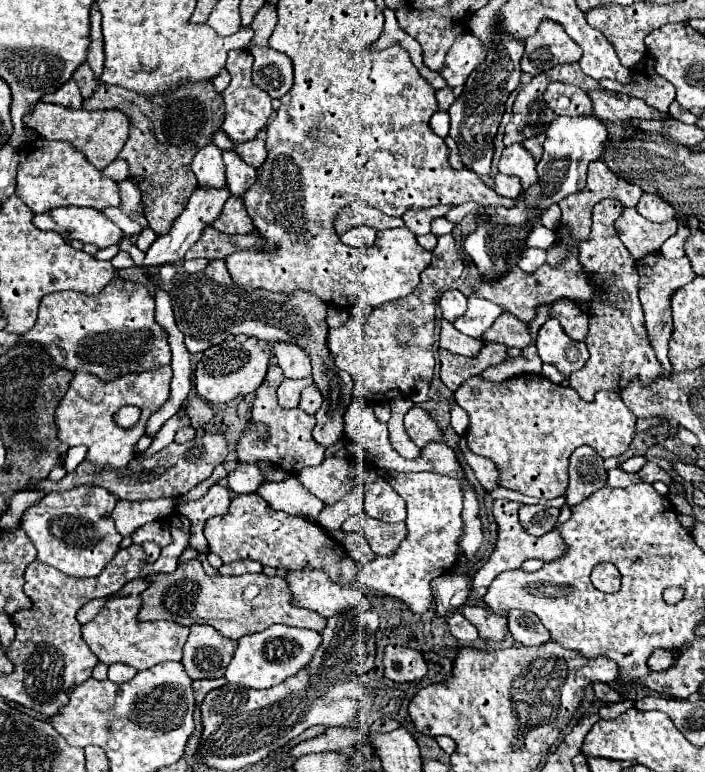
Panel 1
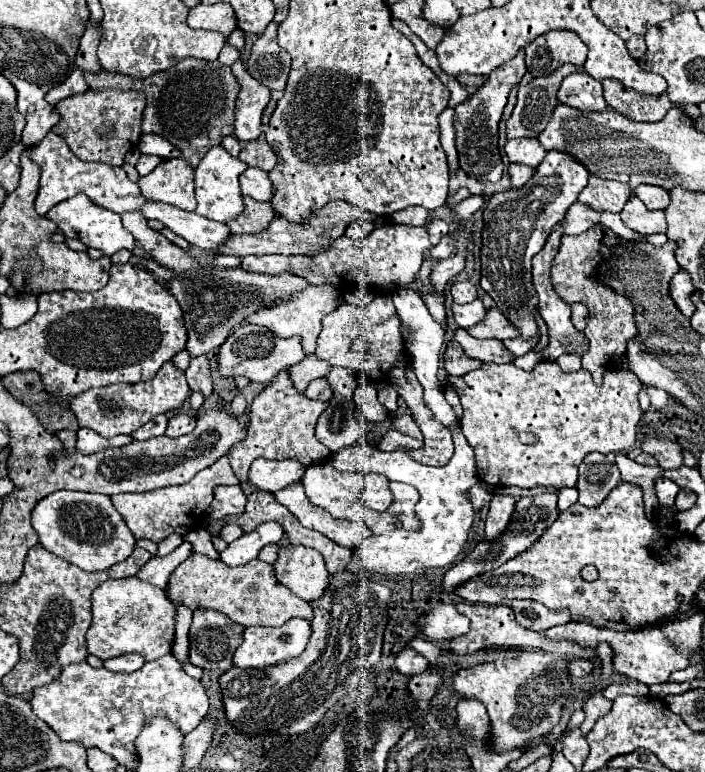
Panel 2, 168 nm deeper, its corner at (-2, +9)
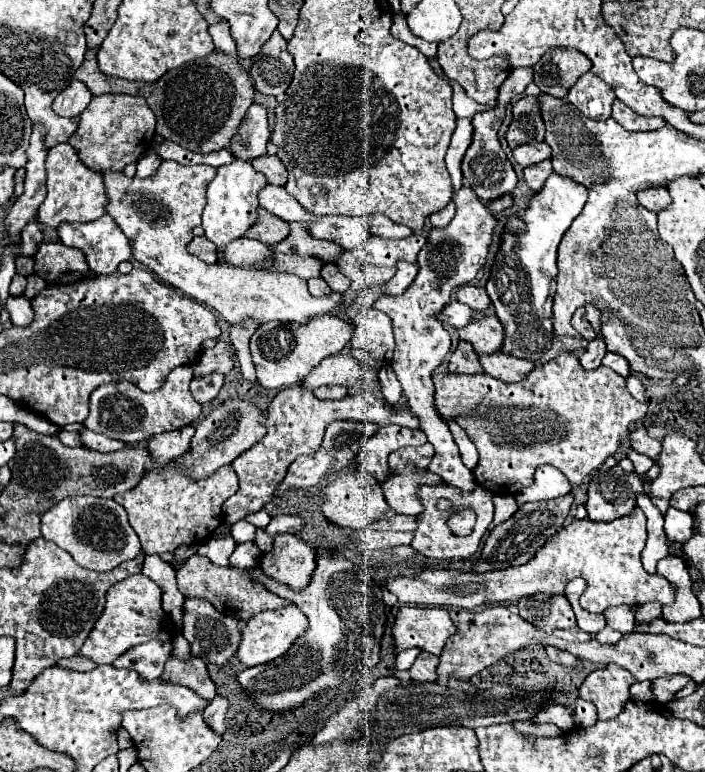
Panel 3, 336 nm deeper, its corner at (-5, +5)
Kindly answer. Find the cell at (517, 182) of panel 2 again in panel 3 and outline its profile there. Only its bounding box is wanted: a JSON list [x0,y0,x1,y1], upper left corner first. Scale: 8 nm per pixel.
[524,159,554,191]

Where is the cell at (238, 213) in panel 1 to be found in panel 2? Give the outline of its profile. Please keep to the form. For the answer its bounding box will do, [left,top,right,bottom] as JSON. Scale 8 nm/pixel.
[227,197,275,233]

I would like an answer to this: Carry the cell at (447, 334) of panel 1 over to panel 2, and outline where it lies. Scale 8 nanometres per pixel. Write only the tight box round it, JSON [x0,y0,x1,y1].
[455,329,515,363]

